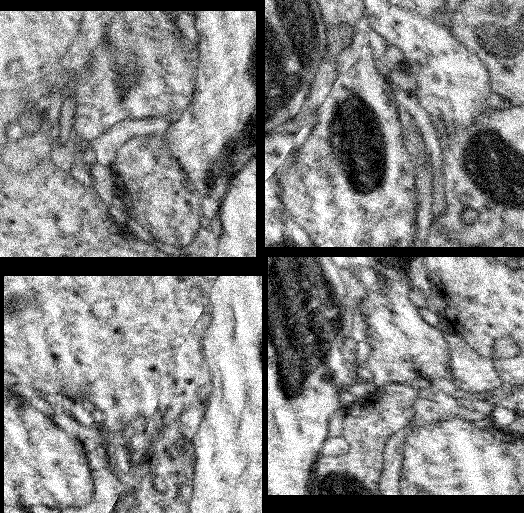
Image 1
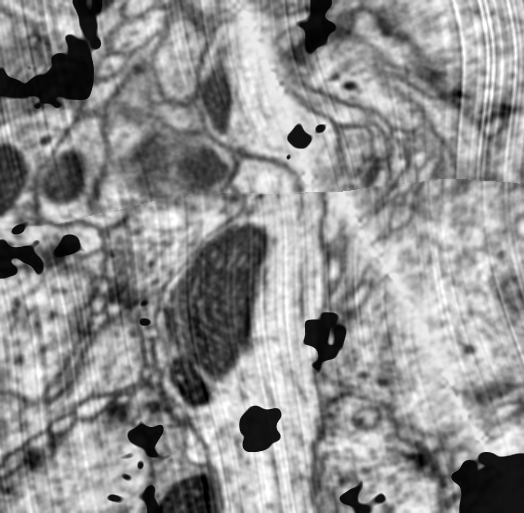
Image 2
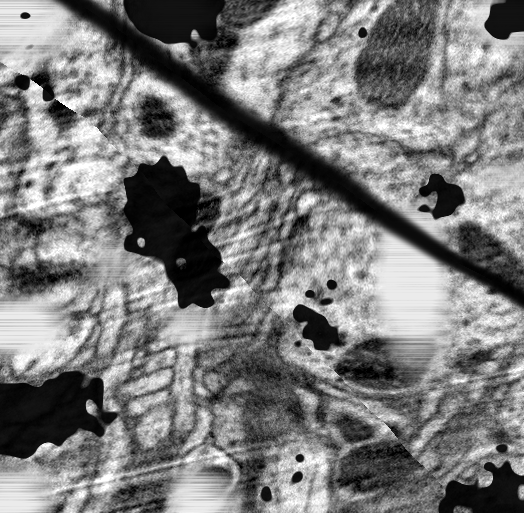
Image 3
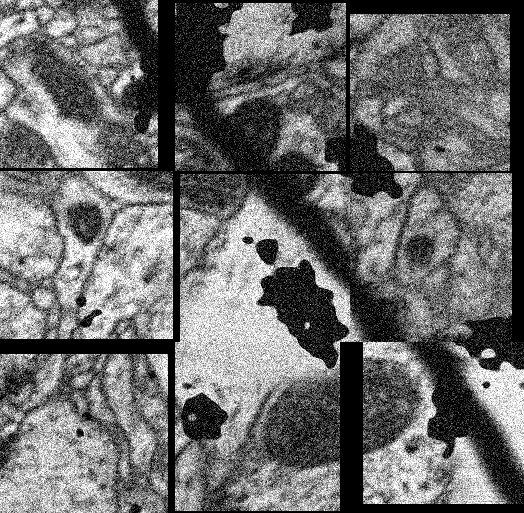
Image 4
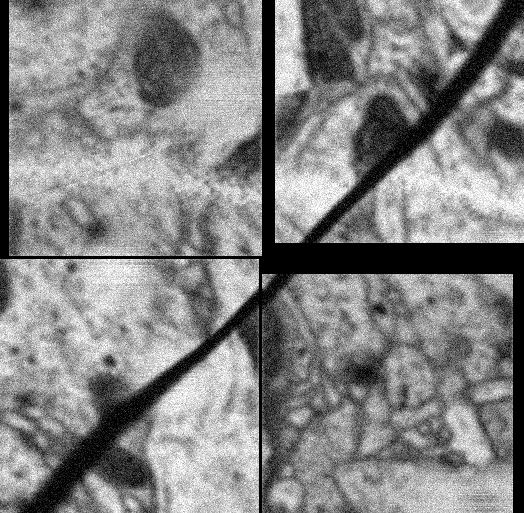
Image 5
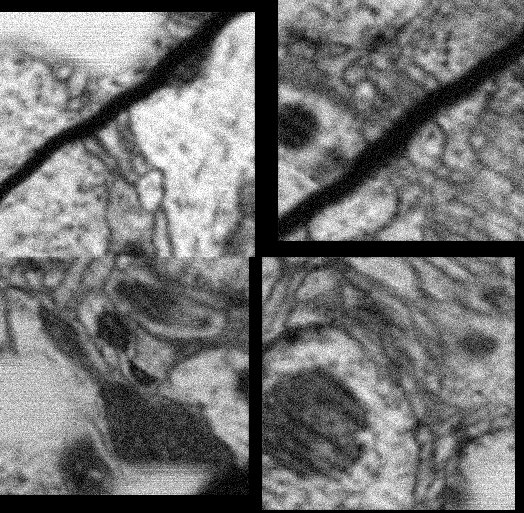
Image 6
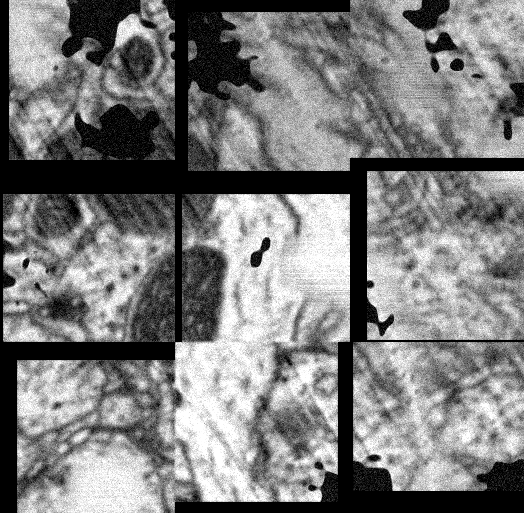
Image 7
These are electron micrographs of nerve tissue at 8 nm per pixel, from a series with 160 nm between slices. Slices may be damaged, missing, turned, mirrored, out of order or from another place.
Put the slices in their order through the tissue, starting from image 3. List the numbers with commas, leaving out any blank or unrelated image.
3, 5, 1, 2, 7, 6, 4

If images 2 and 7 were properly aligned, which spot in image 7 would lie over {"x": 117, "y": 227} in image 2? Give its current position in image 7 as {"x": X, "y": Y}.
{"x": 81, "y": 235}

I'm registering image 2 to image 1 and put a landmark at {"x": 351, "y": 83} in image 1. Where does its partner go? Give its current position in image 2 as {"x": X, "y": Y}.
{"x": 150, "y": 98}

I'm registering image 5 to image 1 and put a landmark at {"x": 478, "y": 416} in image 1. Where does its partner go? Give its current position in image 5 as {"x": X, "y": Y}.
{"x": 414, "y": 439}

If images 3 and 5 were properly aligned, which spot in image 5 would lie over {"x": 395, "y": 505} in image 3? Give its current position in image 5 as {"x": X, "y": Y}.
{"x": 97, "y": 495}

